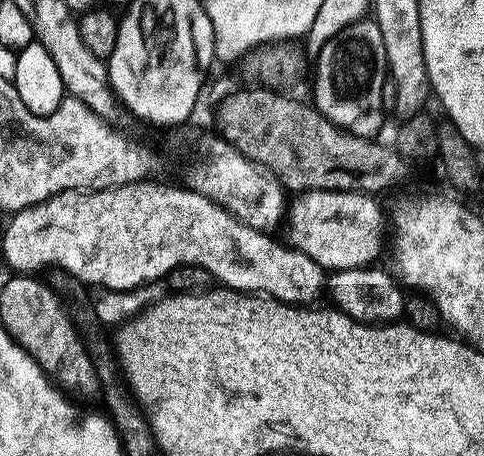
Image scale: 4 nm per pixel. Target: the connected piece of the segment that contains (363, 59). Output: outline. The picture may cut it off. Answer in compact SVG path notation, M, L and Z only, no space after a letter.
M363 18L352 21L350 25L338 29L331 40L327 41L316 57L316 64L356 64L356 66L366 66L368 70L374 70L372 84L368 84L366 94L362 94L356 102L356 106L344 106L338 110L334 117L336 118L336 127L342 128L346 132L359 138L377 137L383 121L382 114L382 91L388 88L388 69L386 67L386 55L384 54L384 38L380 38L380 26L377 20L373 18Z

